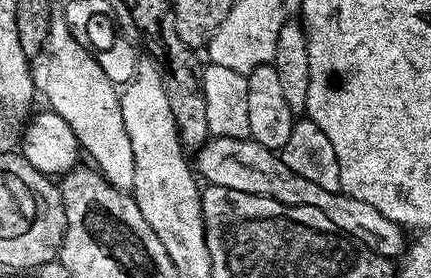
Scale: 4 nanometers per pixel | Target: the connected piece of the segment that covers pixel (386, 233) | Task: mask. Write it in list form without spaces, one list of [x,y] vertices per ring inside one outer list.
[[[210,138],[205,146],[196,152],[195,167],[206,184],[271,197],[292,207],[319,209],[327,213],[327,217],[331,217],[331,221],[335,221],[341,231],[380,255],[400,256],[406,246],[407,239],[401,236],[402,224],[383,217],[383,213],[379,213],[375,205],[367,205],[367,201],[359,201],[344,193],[328,191],[320,185],[314,185],[312,181],[307,181],[307,177],[299,177],[299,173],[291,173],[291,169],[283,165],[278,152],[269,151],[251,138]]]

